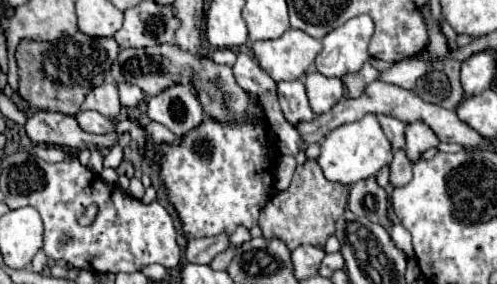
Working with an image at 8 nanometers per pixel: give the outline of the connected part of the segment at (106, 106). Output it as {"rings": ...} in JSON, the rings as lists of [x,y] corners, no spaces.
{"rings":[[[104,83],[104,85],[100,85],[100,87],[94,87],[94,89],[86,95],[86,99],[84,99],[84,103],[82,103],[80,109],[82,109],[82,111],[94,109],[94,111],[98,111],[98,113],[102,113],[102,115],[114,119],[114,117],[120,113],[120,109],[122,109],[122,105],[120,105],[120,101],[118,101],[118,89],[116,89],[116,85]]]}

